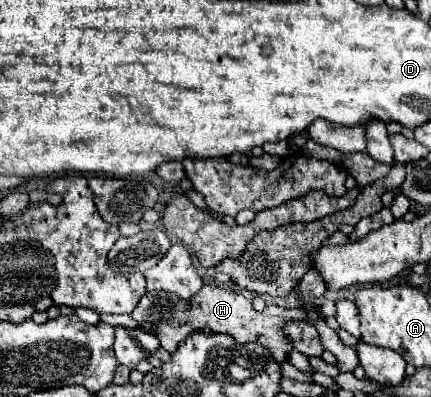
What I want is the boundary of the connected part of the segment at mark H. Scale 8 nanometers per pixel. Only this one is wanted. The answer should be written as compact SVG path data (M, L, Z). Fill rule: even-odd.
M204 284L200 292L194 294L194 298L190 298L190 302L182 302L182 298L178 298L176 294L162 294L162 290L158 290L158 294L146 292L138 300L138 306L132 310L130 318L136 320L144 332L154 332L156 338L160 340L160 346L168 350L170 354L176 350L178 342L182 342L192 330L210 328L212 332L230 334L238 344L244 344L244 342L262 344L272 352L274 358L278 358L278 362L286 360L286 356L292 352L292 342L286 336L284 326L292 320L310 322L310 316L306 314L304 308L284 310L284 308L270 304L266 306L264 312L256 312L250 300L244 298L240 292L224 290L224 288L210 286L210 284Z

